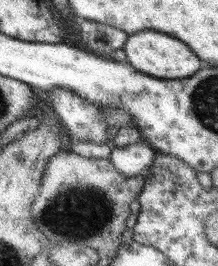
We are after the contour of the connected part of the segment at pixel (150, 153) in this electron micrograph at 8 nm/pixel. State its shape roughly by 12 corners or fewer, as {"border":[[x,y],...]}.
{"border":[[141,140],[111,148],[109,158],[125,178],[141,175],[156,153]]}

